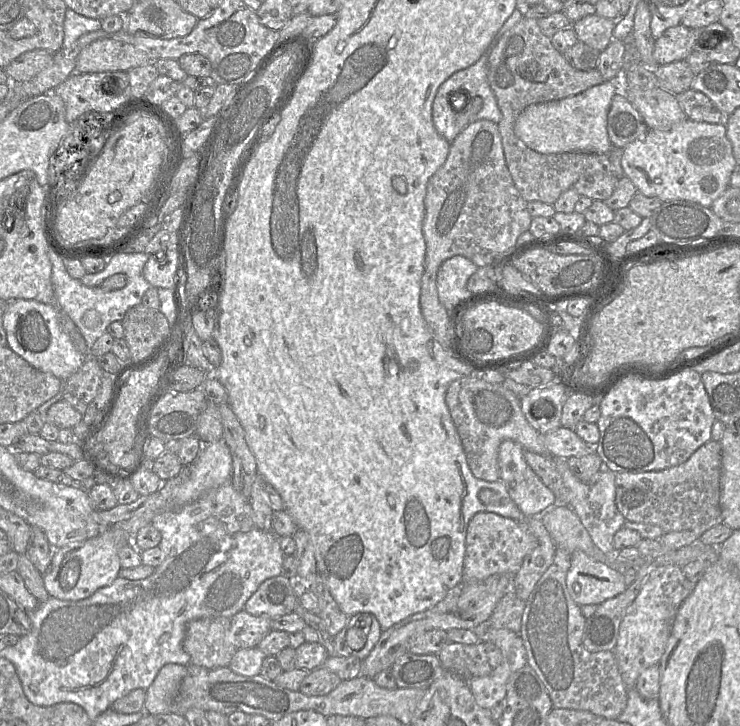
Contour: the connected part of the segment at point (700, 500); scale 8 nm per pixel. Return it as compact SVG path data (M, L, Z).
M709 440L684 463L660 471L621 472L615 477L615 504L627 521L659 526L665 533L689 530L702 535L722 523L721 445Z

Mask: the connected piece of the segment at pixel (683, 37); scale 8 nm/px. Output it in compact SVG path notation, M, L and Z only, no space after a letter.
M679 24L655 40L653 58L657 65L685 61L692 51L692 30Z

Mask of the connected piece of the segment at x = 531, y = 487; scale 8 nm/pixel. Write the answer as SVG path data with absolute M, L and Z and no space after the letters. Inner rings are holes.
M505 440L498 453L500 481L525 519L540 516L555 506L554 493L528 465L524 448L515 441Z

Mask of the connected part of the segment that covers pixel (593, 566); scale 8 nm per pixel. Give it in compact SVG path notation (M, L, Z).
M579 550L571 553L566 586L571 598L579 606L600 605L627 588L620 571Z

